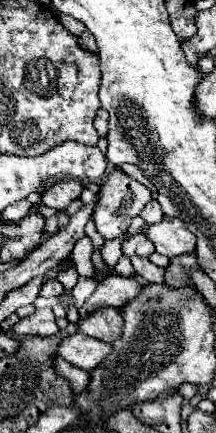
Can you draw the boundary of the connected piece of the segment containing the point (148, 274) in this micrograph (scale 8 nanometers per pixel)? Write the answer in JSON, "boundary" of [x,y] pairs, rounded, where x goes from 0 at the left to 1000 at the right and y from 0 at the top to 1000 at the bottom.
{"boundary":[[[634,589],[606,594],[602,600],[620,612],[625,630],[671,647],[708,654],[750,654],[759,649],[764,619],[731,617],[685,596],[644,594]]]}

